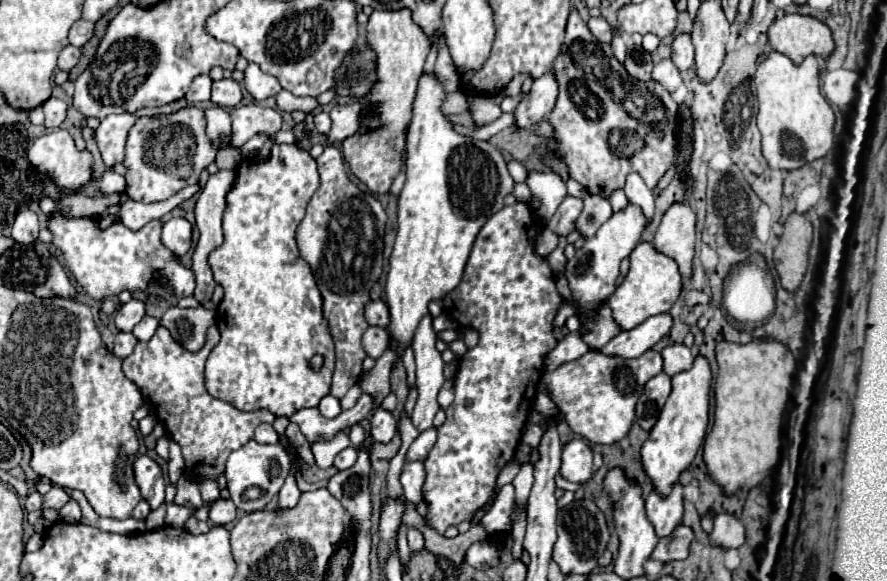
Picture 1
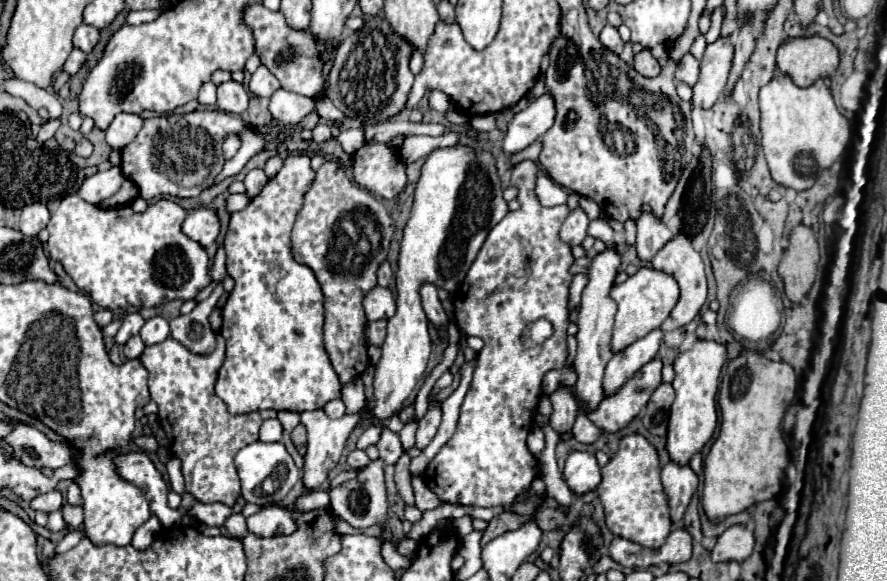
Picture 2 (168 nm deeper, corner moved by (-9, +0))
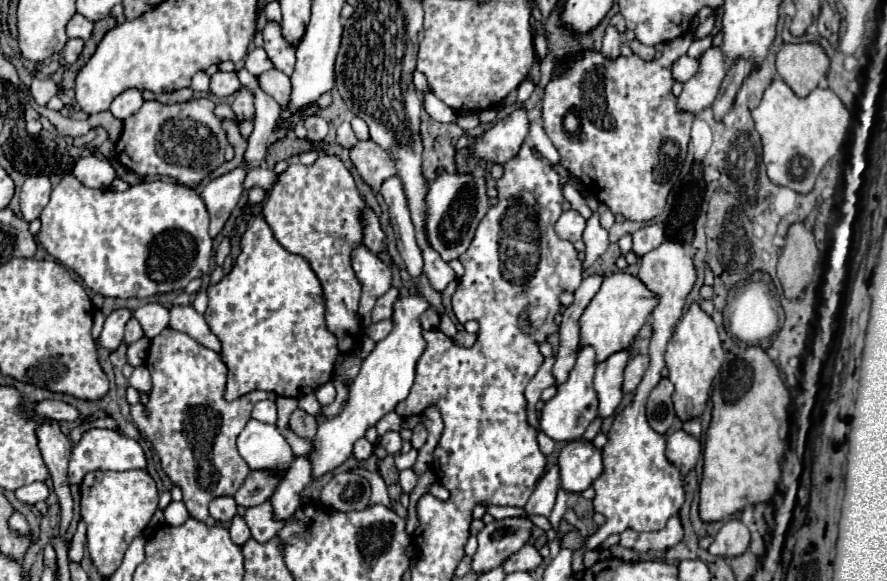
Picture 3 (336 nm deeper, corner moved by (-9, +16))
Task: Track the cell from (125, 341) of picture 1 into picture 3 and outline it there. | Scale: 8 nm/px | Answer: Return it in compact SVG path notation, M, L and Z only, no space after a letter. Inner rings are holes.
M136 318L128 320L128 324L126 324L126 334L124 334L124 342L126 342L126 344L132 344L132 342L140 340L142 336L144 336L144 332L142 332L140 322L138 322Z

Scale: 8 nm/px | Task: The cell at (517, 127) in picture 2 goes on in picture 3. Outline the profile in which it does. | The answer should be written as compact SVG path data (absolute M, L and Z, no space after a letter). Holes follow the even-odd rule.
M518 106L512 114L508 114L506 120L496 122L484 132L480 140L474 142L474 156L484 158L486 162L508 162L524 144L528 132L528 110Z

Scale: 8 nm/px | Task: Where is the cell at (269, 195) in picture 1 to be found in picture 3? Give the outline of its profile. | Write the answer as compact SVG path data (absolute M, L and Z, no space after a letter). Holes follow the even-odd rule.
M252 204L244 206L246 232L240 236L240 256L230 274L222 278L216 286L208 286L208 310L204 318L210 330L222 342L222 360L228 366L226 400L236 400L252 390L266 390L278 396L300 398L314 394L322 384L332 380L336 358L340 354L336 338L328 332L324 324L324 296L322 286L306 262L306 258L292 254L280 246L274 238L270 226L266 224L262 212L252 214Z

